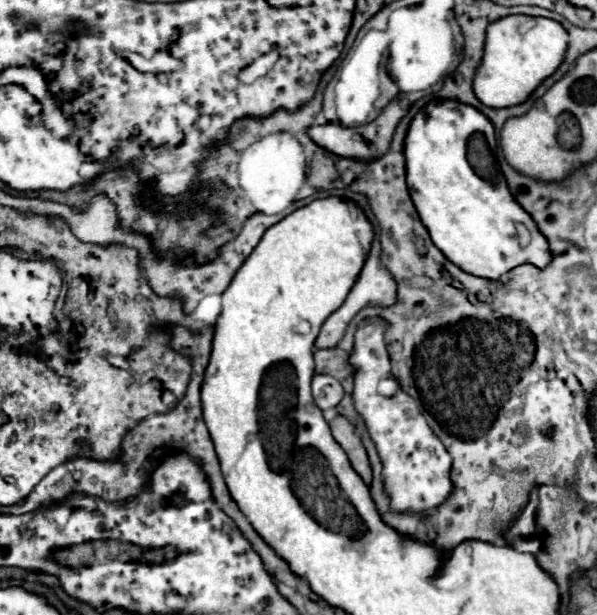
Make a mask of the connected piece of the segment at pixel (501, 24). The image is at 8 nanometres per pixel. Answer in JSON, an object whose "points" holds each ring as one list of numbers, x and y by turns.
{"points":[[508,16,488,26,486,48,474,76,474,94,488,108,510,108,524,104,530,94,552,76,568,50,568,32,554,20]]}

